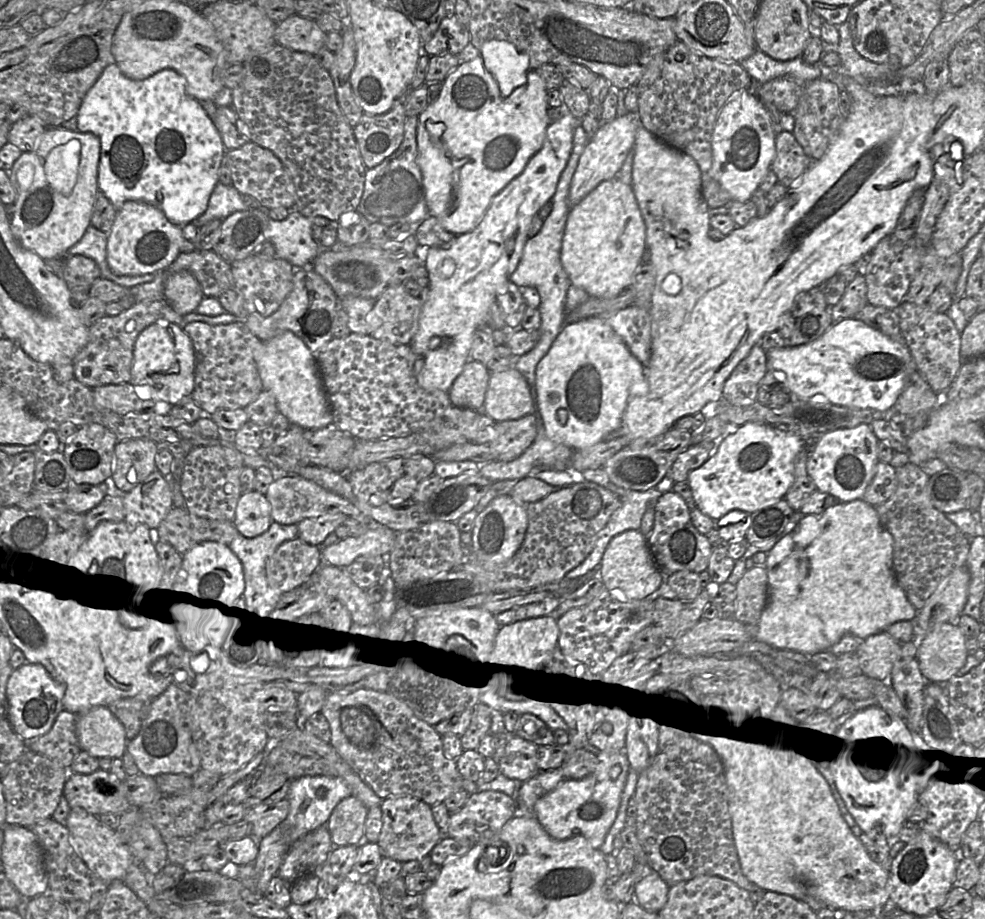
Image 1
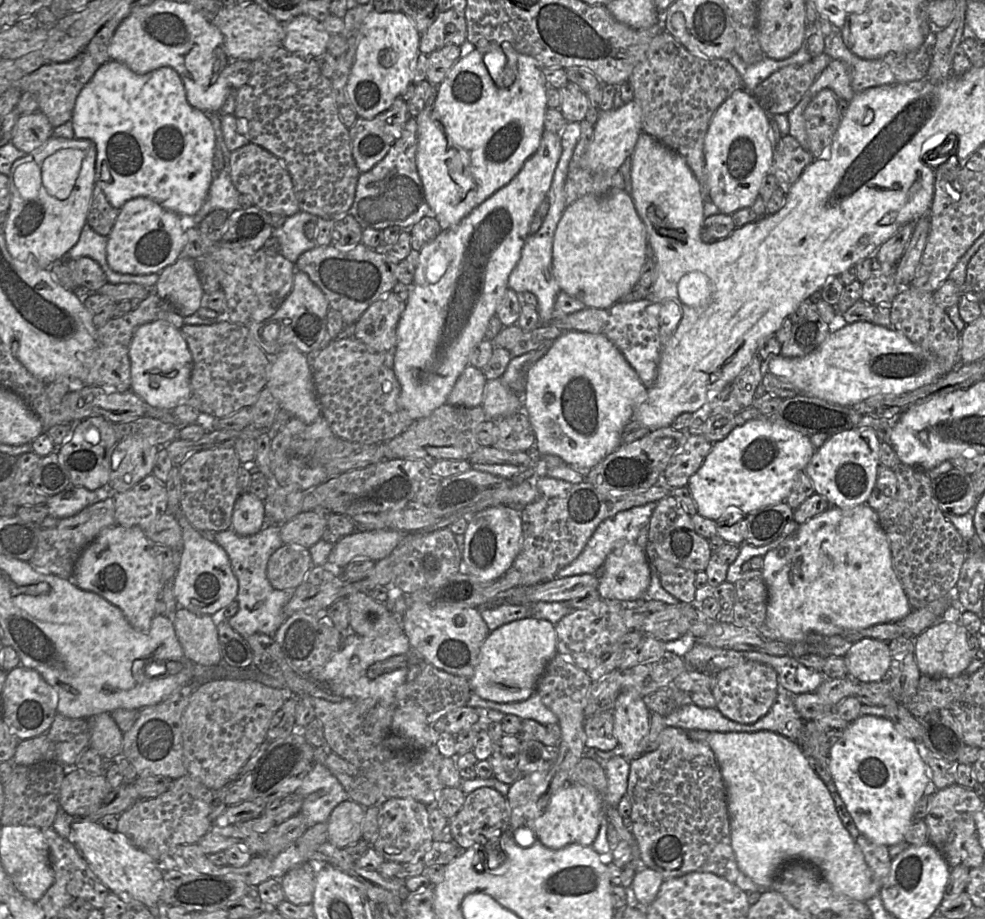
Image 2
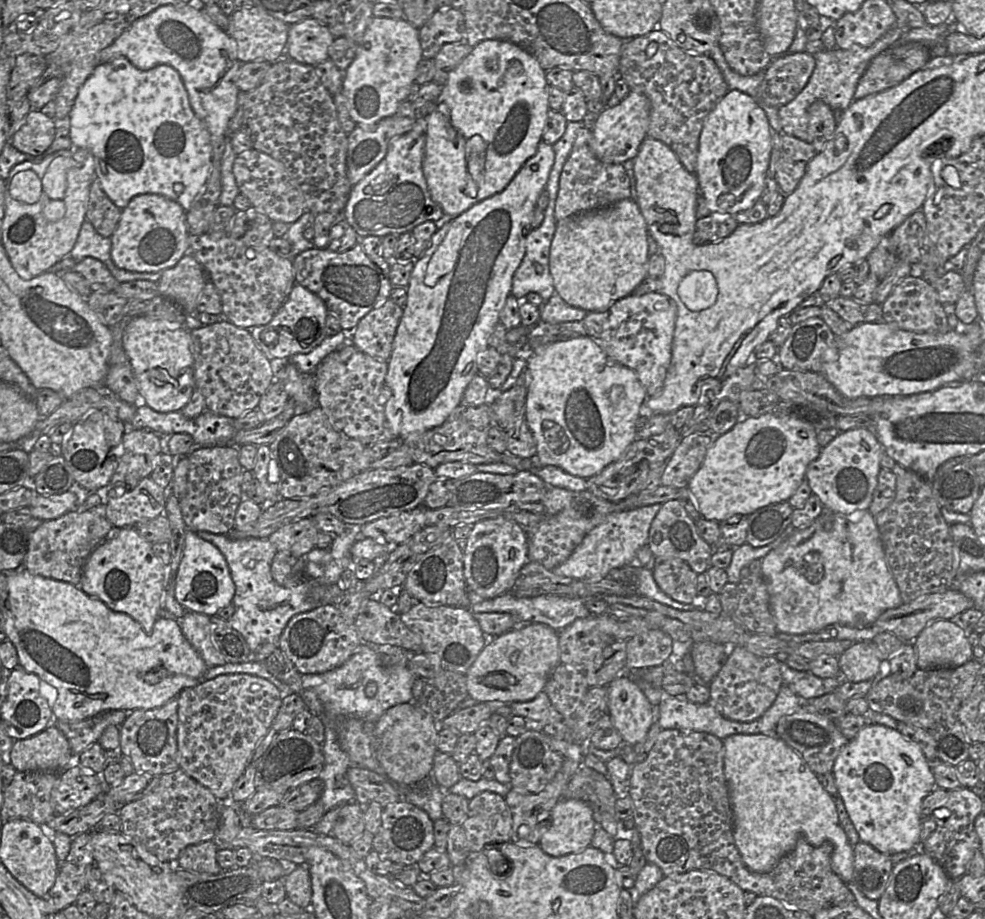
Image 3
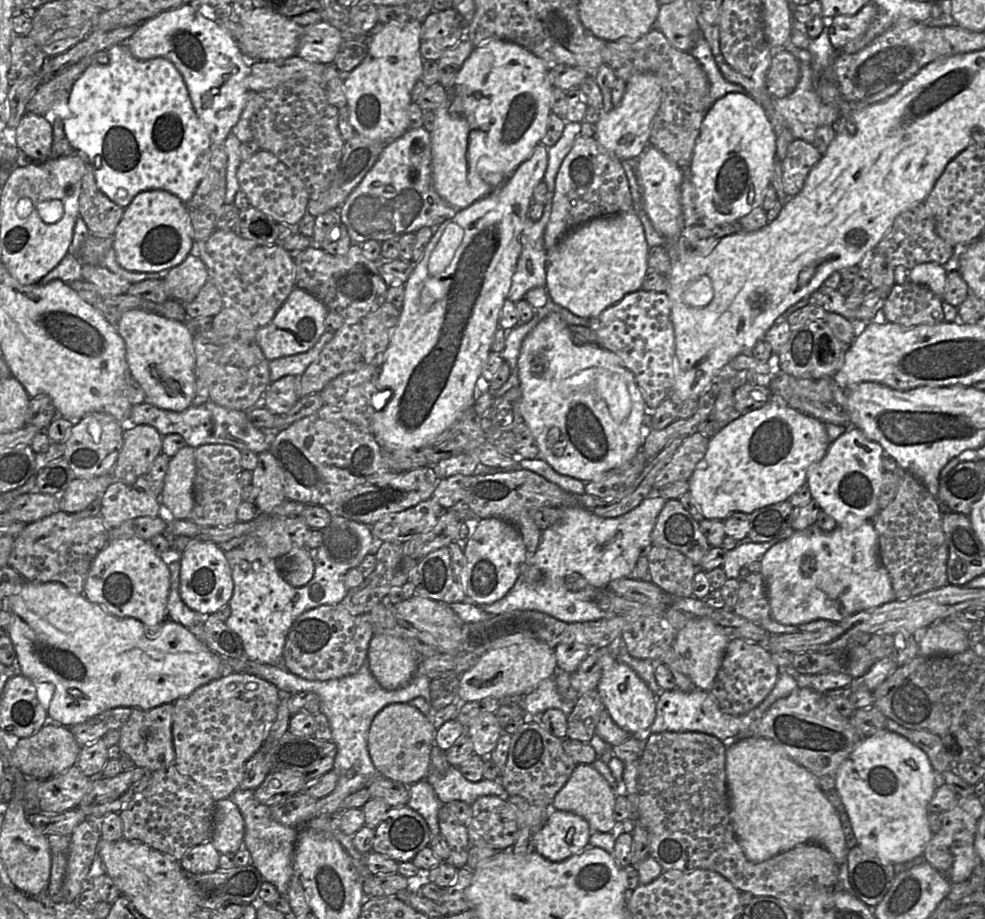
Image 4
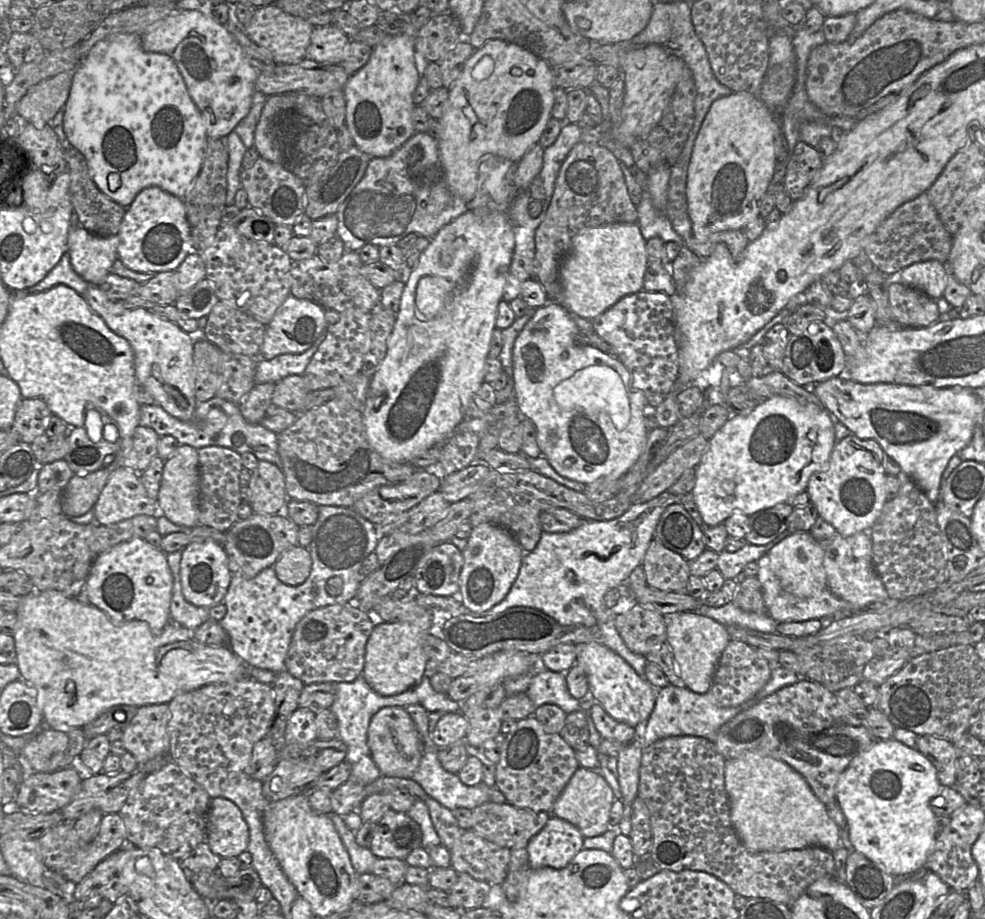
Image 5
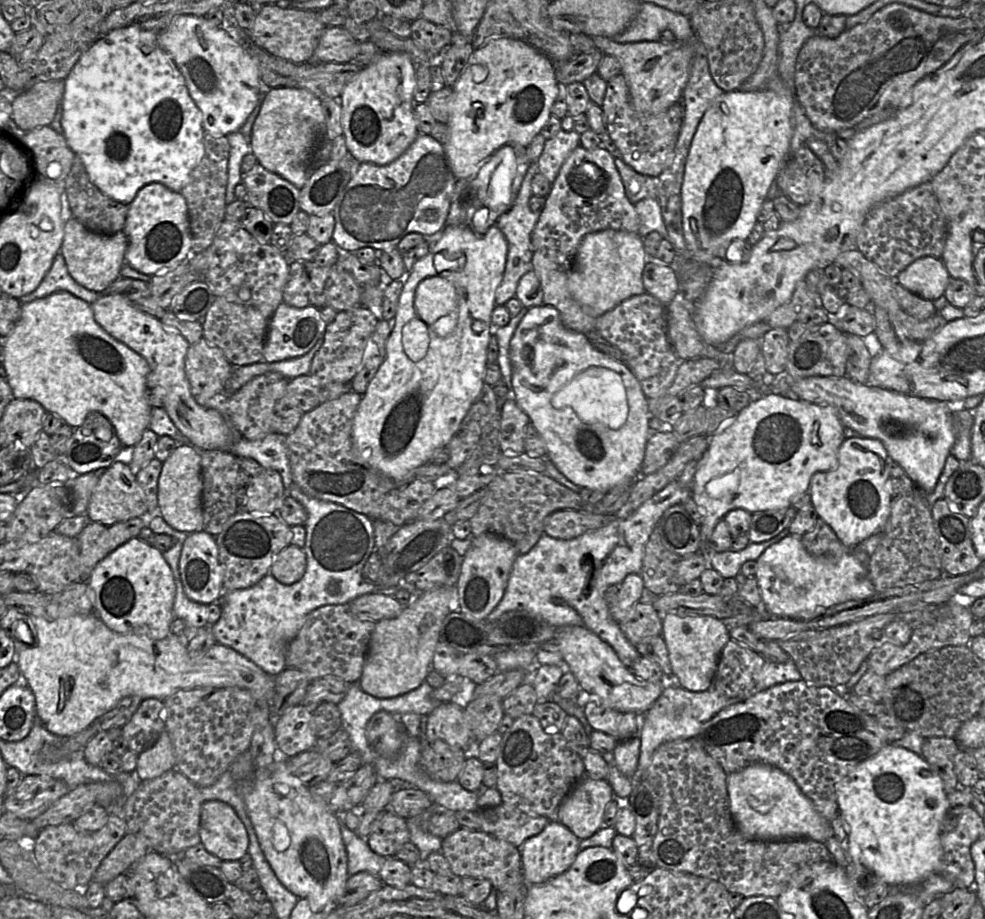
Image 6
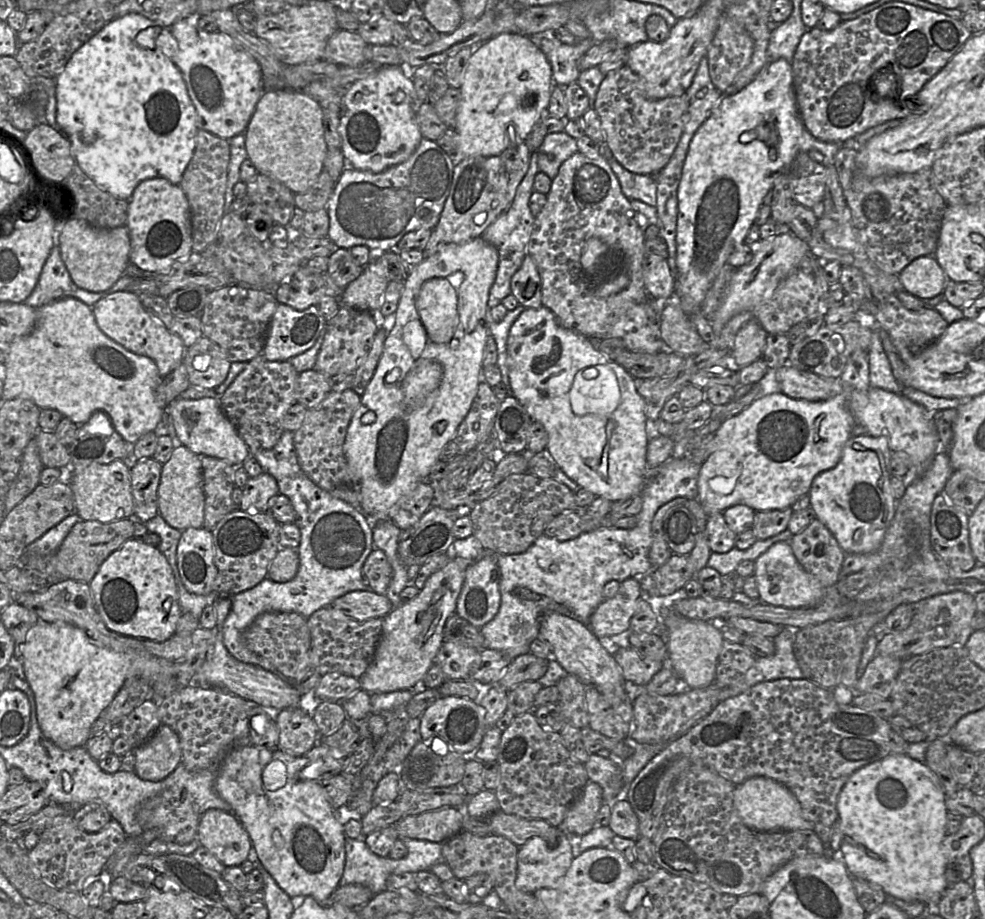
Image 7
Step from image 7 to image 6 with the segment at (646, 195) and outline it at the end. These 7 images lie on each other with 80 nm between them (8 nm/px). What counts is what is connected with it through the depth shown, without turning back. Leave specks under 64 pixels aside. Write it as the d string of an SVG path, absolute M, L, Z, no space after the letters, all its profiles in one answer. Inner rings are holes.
M614 158L615 165L621 176L625 194L635 205L642 199L657 199L657 178L636 173L621 158Z

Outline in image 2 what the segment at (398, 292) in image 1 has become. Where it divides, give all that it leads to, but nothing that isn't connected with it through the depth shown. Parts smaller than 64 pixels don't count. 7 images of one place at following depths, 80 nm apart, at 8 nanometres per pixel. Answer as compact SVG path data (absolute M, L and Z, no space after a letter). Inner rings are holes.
M389 292L363 312L353 325L353 337L373 351L394 351L398 323L405 307L406 303L396 293Z

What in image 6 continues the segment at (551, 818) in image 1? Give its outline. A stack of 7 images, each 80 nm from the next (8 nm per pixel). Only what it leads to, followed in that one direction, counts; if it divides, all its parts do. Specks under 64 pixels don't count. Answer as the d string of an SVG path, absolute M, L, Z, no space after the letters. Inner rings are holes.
M550 821L537 835L527 839L520 847L523 877L527 885L543 883L567 871L580 851L580 839L560 822Z

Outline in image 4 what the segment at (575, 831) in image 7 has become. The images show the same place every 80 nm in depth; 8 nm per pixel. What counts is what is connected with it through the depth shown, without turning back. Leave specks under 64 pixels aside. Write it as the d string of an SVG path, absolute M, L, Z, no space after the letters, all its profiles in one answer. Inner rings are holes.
M577 764L568 781L556 794L552 809L583 817L589 824L591 834L595 831L607 833L612 831L616 824L613 816L616 797L617 794L606 779L591 764Z

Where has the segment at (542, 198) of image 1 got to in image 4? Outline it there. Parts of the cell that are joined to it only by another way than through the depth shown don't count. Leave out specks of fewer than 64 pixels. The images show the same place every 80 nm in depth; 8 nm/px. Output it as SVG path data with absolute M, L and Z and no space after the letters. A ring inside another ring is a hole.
M539 143L535 149L533 150L532 154L530 155L530 157L525 160L523 163L521 163L516 170L511 174L511 176L509 178L507 178L505 180L505 182L499 187L496 188L491 194L489 194L488 196L479 199L477 201L475 201L473 204L471 204L470 206L461 209L461 210L456 210L454 211L454 216L448 220L446 220L445 222L443 222L440 226L438 226L437 228L434 228L434 234L431 237L428 245L425 248L424 254L422 256L422 258L420 259L420 261L418 263L414 264L414 268L408 278L408 280L405 283L405 293L404 293L404 300L403 300L403 307L401 309L400 312L400 317L399 317L399 321L398 324L395 328L395 330L392 333L389 345L384 353L384 360L383 363L381 364L380 368L379 368L379 377L378 377L378 381L377 381L377 389L379 392L381 392L381 398L378 398L377 395L375 397L375 400L379 400L381 401L380 403L378 403L377 406L374 406L376 411L373 414L373 418L372 418L372 423L371 423L371 434L374 436L375 440L377 441L377 443L381 446L381 448L383 449L417 449L417 450L422 450L423 447L425 447L426 445L430 444L431 442L433 442L441 433L443 433L446 429L448 429L449 427L451 427L470 407L473 406L473 403L476 399L476 395L479 391L479 385L480 383L482 385L488 385L488 383L484 383L483 379L482 379L482 371L483 371L483 367L486 363L486 360L490 354L491 350L491 346L492 346L492 342L493 342L493 338L495 335L496 330L499 328L499 319L500 319L500 314L504 305L505 300L507 299L510 287L511 287L511 282L512 282L512 276L516 270L516 265L517 265L517 261L518 258L521 254L521 250L522 250L522 245L520 242L520 235L524 229L525 223L527 221L527 219L529 218L528 215L528 211L529 211L529 207L531 205L531 203L533 202L533 191L534 188L543 181L544 175L545 175L545 171L547 169L547 164L548 164L548 148L546 146L544 146L543 144Z

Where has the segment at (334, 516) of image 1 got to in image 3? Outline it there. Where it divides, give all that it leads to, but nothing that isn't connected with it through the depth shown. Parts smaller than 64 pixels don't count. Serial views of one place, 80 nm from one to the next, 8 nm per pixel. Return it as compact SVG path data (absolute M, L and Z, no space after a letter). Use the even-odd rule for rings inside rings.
M306 517L282 525L267 538L277 551L305 557L316 545L317 532L312 517Z

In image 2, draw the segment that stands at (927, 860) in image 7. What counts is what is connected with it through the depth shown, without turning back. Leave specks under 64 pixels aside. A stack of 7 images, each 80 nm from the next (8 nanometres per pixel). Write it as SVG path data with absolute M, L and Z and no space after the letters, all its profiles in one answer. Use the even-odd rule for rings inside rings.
M859 715L849 722L841 738L829 750L829 770L840 797L846 805L858 830L876 844L888 847L905 840L913 820L913 810L923 795L932 795L936 789L928 777L927 764L920 756L916 743L902 736L887 717Z

